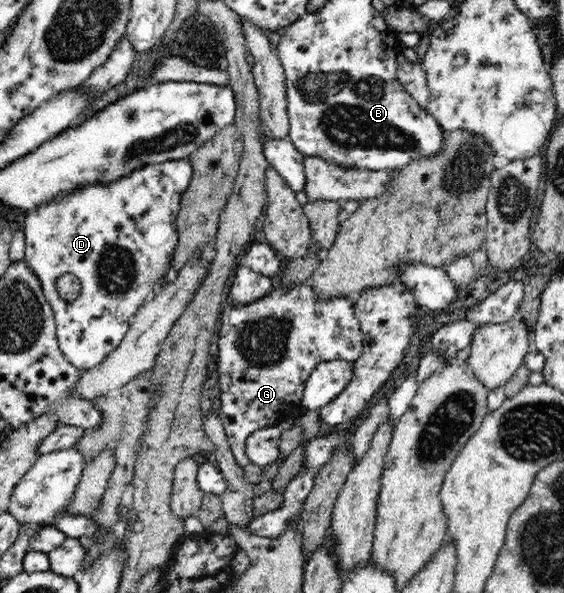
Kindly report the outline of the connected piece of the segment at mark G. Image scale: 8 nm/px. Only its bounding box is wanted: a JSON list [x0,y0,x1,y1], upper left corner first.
[217,282,363,466]

